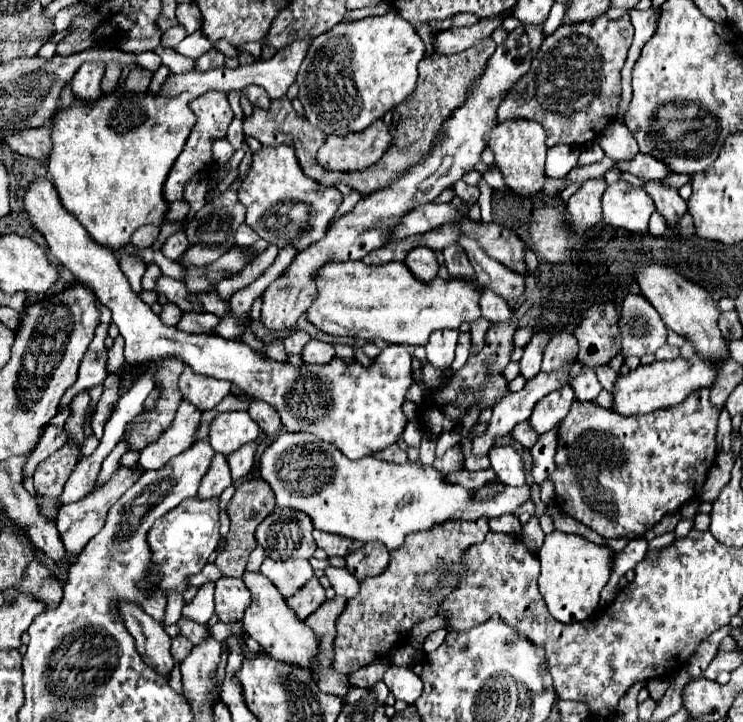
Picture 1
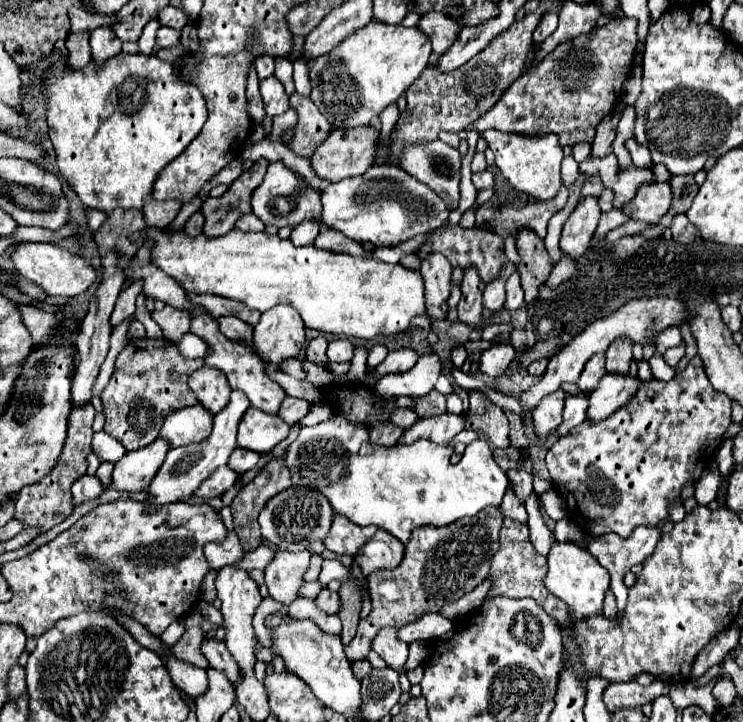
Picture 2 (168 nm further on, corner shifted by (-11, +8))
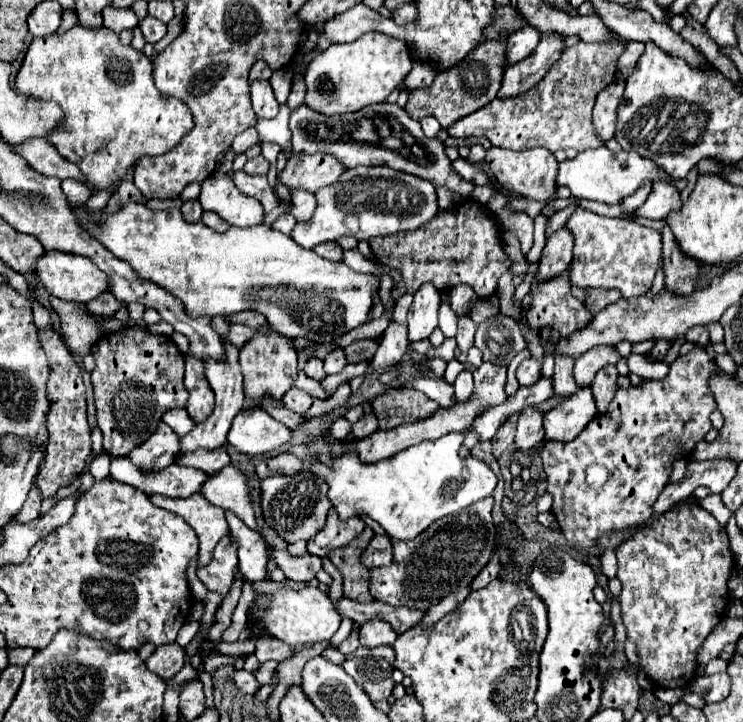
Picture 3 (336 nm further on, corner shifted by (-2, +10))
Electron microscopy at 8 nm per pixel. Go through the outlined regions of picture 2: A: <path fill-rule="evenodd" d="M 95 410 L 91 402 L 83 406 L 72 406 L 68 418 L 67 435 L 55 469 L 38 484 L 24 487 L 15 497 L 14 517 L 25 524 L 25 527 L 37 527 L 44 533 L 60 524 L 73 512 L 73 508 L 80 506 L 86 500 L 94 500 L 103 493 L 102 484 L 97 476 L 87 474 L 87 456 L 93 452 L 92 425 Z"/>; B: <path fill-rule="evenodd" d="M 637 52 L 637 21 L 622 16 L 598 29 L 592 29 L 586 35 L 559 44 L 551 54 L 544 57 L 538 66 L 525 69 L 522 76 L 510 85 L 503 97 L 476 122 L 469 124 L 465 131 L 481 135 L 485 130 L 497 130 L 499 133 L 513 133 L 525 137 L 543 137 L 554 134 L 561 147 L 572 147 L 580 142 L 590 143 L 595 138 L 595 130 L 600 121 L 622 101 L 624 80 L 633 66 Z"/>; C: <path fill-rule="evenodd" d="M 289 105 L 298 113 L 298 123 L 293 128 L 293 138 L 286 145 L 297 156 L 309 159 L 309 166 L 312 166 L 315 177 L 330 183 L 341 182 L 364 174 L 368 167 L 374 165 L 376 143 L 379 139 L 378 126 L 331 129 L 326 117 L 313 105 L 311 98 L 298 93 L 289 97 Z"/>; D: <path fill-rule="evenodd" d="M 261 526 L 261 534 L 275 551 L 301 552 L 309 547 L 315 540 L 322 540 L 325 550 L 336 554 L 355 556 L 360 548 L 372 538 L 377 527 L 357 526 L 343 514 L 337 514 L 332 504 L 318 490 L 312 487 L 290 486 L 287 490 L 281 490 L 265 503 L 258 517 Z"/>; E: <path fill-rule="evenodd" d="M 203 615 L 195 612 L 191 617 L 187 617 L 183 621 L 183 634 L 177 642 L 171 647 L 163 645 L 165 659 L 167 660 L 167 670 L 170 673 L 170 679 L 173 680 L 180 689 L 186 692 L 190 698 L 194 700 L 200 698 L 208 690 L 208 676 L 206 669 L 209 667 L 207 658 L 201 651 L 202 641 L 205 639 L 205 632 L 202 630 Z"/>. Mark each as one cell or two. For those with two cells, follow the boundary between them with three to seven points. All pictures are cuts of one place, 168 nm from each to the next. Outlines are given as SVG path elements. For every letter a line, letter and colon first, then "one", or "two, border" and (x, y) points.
A: two, border (86, 473), (70, 487), (73, 507)
B: one
C: two, border (331, 129), (315, 147), (309, 158)
D: two, border (336, 512), (330, 527), (323, 541)
E: two, border (171, 647), (170, 652), (175, 657), (205, 669)

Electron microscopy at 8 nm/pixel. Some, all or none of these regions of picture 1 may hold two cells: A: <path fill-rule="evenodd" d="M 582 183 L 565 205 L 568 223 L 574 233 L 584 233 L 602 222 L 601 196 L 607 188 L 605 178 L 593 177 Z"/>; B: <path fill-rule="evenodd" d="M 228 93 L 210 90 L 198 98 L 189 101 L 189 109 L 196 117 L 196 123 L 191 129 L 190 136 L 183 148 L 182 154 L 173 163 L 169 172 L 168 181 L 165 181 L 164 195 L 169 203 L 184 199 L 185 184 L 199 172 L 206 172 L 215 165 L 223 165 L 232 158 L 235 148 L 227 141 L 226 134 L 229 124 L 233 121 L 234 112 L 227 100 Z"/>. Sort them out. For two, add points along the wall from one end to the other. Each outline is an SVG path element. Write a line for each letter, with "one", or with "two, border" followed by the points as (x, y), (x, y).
A: one
B: two, border (225, 138), (218, 137), (211, 143), (211, 159), (215, 164)

